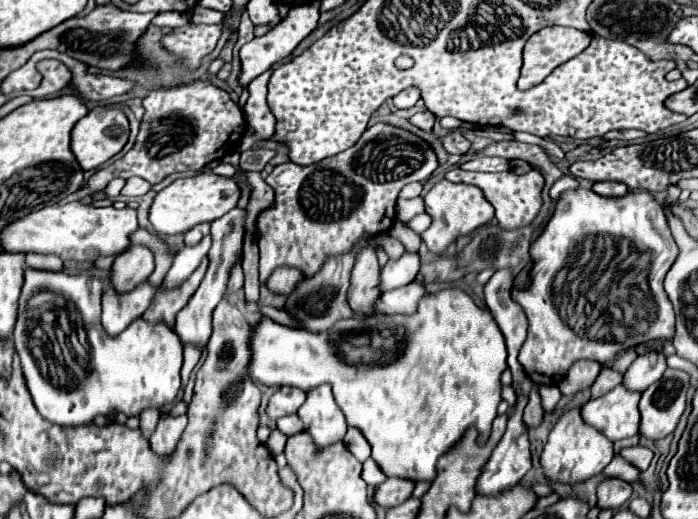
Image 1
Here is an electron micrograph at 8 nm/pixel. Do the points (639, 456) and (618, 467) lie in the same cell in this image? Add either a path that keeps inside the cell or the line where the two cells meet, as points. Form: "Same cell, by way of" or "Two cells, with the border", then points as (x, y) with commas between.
Two cells, with the border (619, 455), (621, 455), (623, 459), (629, 461), (629, 463), (635, 465), (635, 467), (638, 467), (642, 472)

